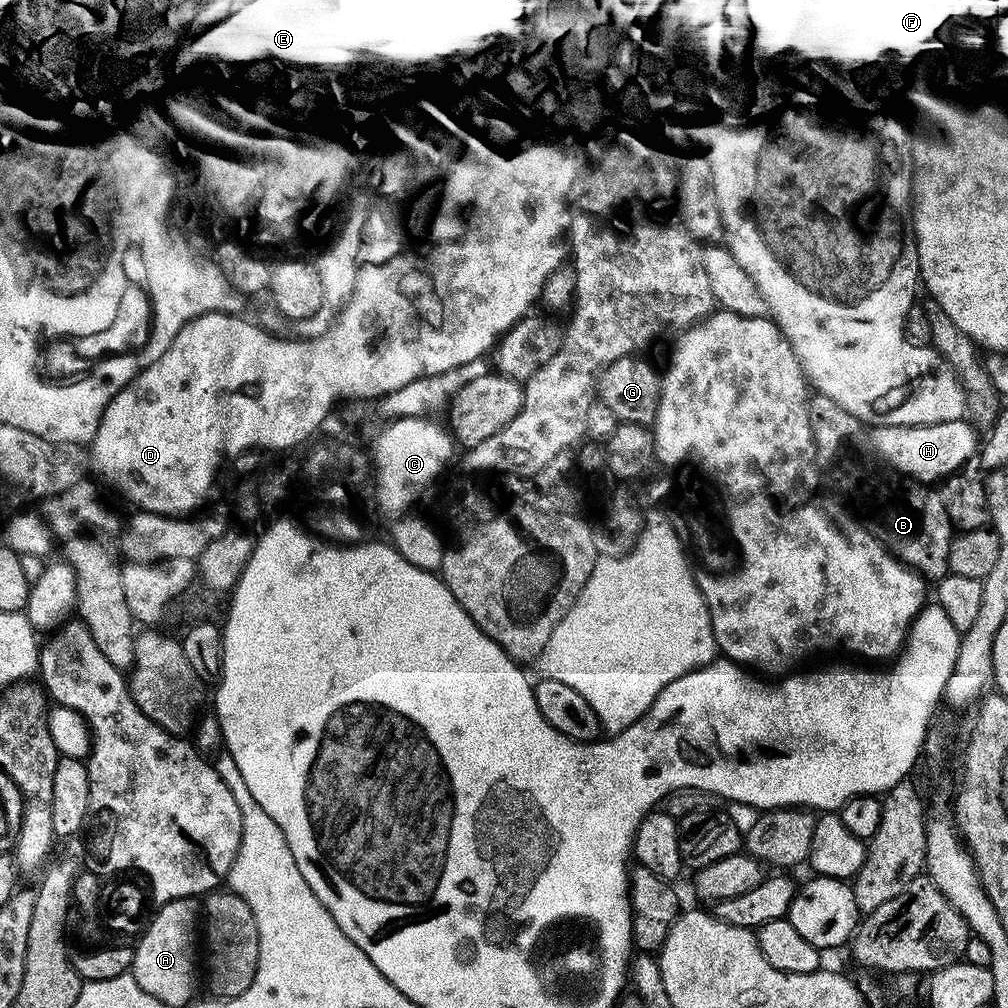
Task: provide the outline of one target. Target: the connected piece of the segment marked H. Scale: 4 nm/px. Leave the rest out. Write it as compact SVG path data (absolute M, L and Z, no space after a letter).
M961 418L937 424L919 424L918 426L873 427L870 435L872 444L885 462L898 470L903 476L925 482L943 482L949 476L957 475L971 460L978 456L977 429L967 419Z

